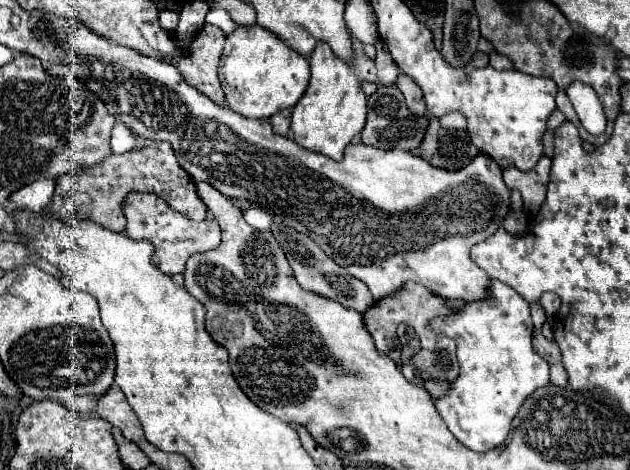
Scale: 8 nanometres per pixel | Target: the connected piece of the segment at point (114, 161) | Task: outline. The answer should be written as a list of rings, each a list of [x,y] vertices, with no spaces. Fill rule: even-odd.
[[[152,142],[146,148],[132,150],[120,156],[108,156],[104,164],[96,164],[86,168],[78,176],[62,176],[56,180],[56,190],[52,204],[46,208],[46,214],[60,220],[60,222],[82,222],[90,220],[100,224],[106,230],[122,232],[124,230],[124,214],[122,214],[122,200],[128,192],[152,192],[166,200],[176,212],[192,218],[204,220],[206,206],[196,194],[192,178],[180,168],[174,150],[168,142]]]

